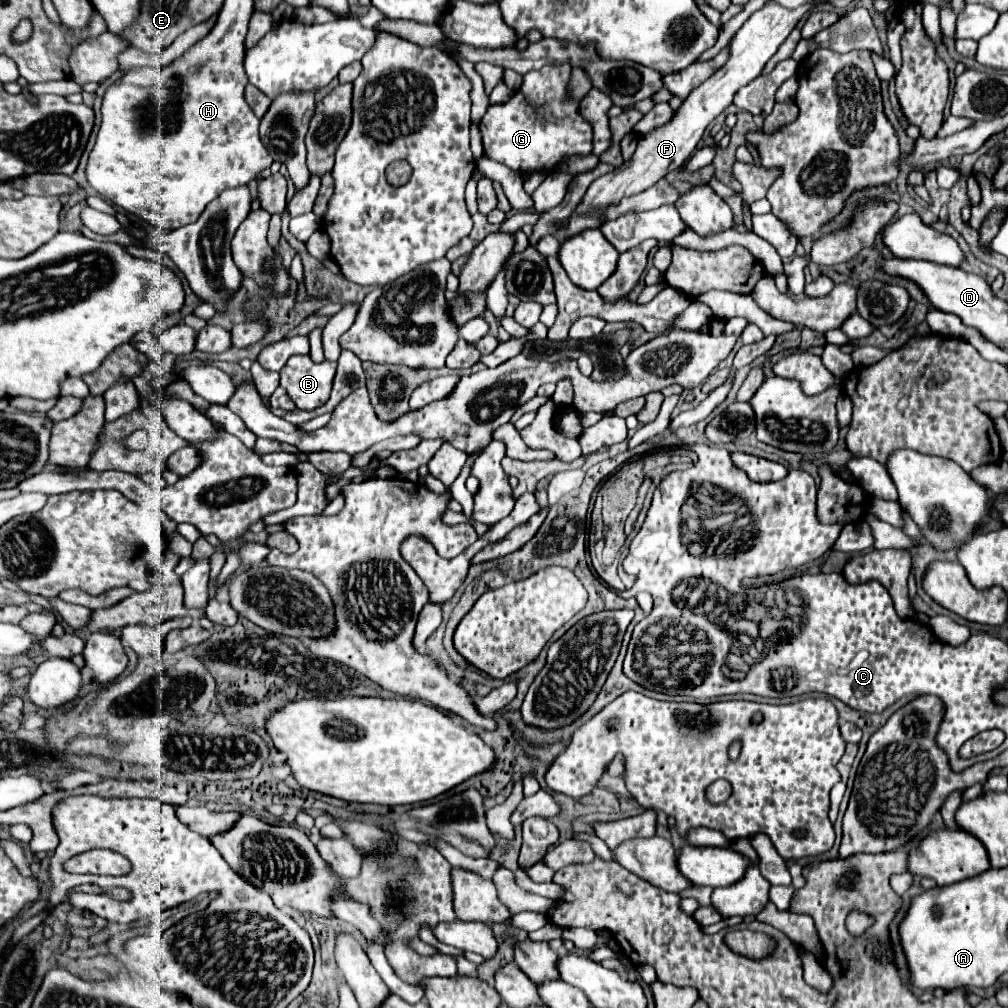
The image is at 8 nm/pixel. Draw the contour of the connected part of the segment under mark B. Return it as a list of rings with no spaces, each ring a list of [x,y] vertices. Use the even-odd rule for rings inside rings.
[[[292,356],[280,370],[280,386],[300,410],[316,410],[328,402],[336,362],[314,364],[310,356]]]

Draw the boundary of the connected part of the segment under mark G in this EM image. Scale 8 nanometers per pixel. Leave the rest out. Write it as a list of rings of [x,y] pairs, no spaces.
[[[554,64],[524,74],[522,86],[528,86],[528,100],[516,90],[508,102],[488,106],[482,122],[484,152],[516,172],[554,172],[570,156],[592,154],[592,124],[580,114],[580,98],[572,98],[568,84],[572,64]]]

